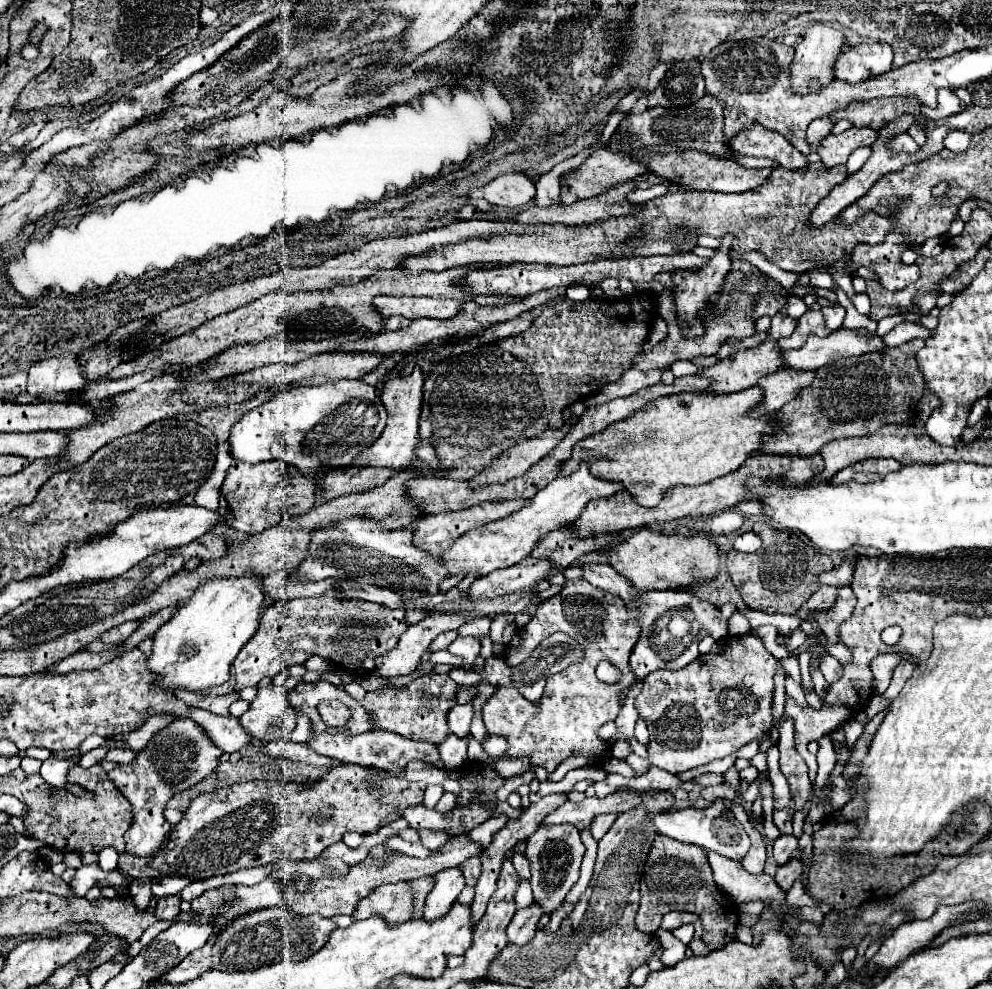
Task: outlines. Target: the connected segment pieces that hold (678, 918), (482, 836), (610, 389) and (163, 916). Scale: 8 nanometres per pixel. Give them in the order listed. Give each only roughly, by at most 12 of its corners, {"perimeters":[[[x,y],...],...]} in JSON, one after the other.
{"perimeters":[[[682,911],[662,917],[662,929],[694,925],[694,937],[702,937],[702,923],[696,915]],[[505,814],[489,818],[472,829],[467,837],[486,849],[492,835],[502,829],[508,817]],[[630,368],[584,400],[586,408],[628,397],[661,381],[662,370]],[[170,895],[158,901],[156,917],[174,923],[180,913],[180,897]]]}

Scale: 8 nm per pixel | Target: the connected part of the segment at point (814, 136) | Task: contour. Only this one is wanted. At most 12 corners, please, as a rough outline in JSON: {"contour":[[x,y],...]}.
{"contour":[[828,117],[814,119],[808,125],[810,143],[808,161],[820,161],[818,143],[830,133]]}

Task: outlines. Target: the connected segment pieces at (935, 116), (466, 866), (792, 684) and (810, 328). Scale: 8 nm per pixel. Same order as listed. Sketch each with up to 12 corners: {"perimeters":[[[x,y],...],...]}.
{"perimeters":[[[940,89],[937,107],[920,109],[940,120],[966,109],[953,89]],[[480,857],[460,863],[460,871],[466,877],[468,887],[476,887],[482,873]],[[786,677],[786,693],[804,705],[804,691],[798,681]],[[806,311],[790,337],[778,339],[782,349],[798,349],[810,333],[828,335],[820,311]]]}

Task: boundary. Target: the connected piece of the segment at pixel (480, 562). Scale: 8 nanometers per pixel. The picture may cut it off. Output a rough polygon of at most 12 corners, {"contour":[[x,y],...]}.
{"contour":[[582,461],[518,515],[460,535],[438,557],[448,575],[512,567],[550,531],[622,483]]}

